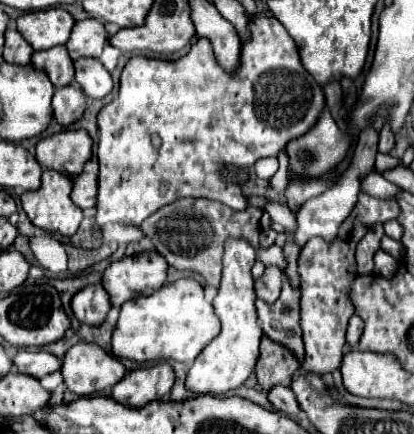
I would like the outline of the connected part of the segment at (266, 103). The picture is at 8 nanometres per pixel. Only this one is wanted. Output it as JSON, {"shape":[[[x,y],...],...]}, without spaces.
{"shape":[[[253,19],[249,21],[249,33],[251,39],[248,42],[242,41],[242,52],[240,56],[239,68],[234,73],[226,73],[223,67],[219,67],[215,55],[213,55],[213,47],[209,43],[209,39],[199,39],[191,51],[181,57],[179,61],[159,61],[159,59],[147,59],[141,55],[135,55],[127,61],[123,73],[121,73],[121,89],[119,89],[119,99],[111,101],[109,105],[105,105],[99,115],[97,115],[97,125],[99,125],[99,143],[97,143],[97,157],[99,157],[99,191],[97,191],[97,213],[95,213],[95,225],[101,229],[107,223],[125,223],[125,225],[133,225],[139,227],[143,219],[147,219],[149,215],[153,215],[159,207],[175,203],[177,199],[183,197],[205,197],[205,199],[215,199],[221,201],[225,205],[229,205],[235,211],[243,211],[247,207],[247,199],[241,193],[241,187],[235,185],[233,181],[227,181],[219,175],[219,165],[233,165],[233,167],[241,167],[247,169],[251,165],[255,165],[257,159],[261,157],[269,157],[269,155],[277,155],[291,139],[295,139],[297,135],[303,135],[307,129],[311,129],[311,125],[315,123],[317,115],[323,111],[325,107],[325,95],[323,95],[323,87],[317,85],[317,81],[305,71],[305,67],[301,67],[299,61],[299,49],[295,45],[295,41],[289,37],[287,29],[277,21],[277,19]]]}

